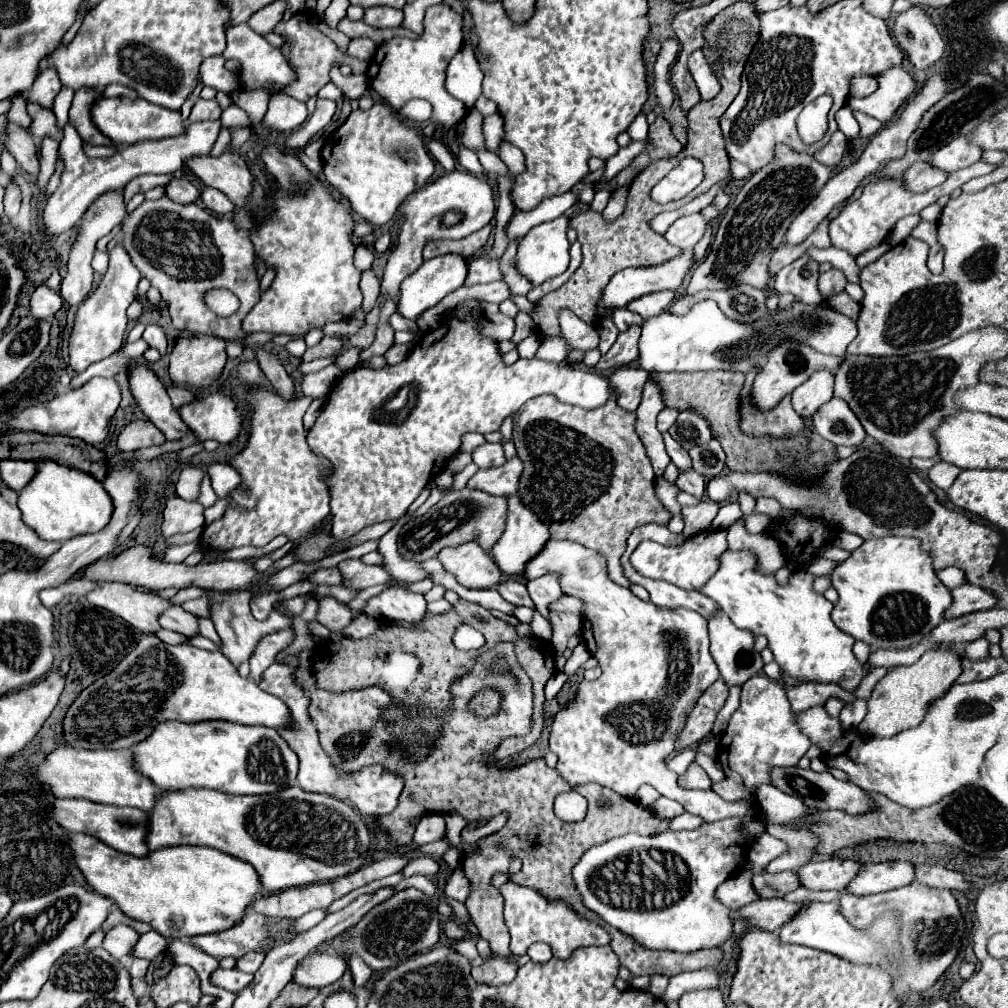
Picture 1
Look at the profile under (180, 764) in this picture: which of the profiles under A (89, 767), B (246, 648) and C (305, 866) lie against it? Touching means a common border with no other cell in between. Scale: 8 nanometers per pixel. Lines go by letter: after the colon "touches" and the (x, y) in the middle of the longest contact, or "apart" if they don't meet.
A: touches (142, 773)
B: apart
C: touches (227, 793)

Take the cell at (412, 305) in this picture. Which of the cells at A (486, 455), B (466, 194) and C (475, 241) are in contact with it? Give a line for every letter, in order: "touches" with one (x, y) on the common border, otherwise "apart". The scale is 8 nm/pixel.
A: apart
B: touches (406, 278)
C: touches (445, 254)

